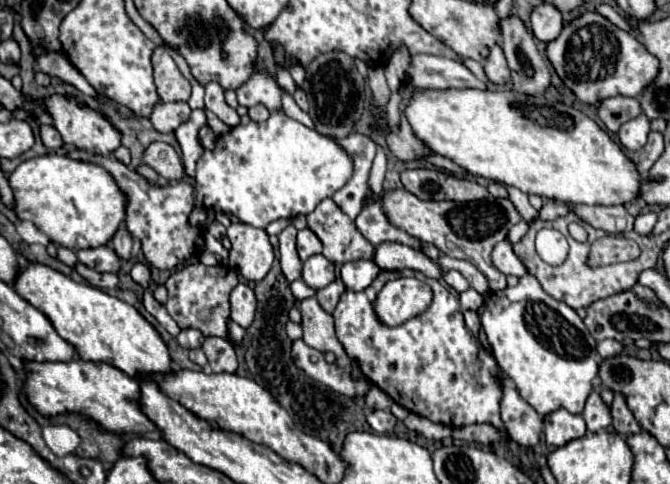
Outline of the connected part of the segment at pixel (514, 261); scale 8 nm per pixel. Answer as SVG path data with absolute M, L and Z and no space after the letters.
M502 240L494 246L492 250L492 264L502 272L502 274L514 274L514 276L524 276L526 268L522 266L522 262L516 258L516 254L512 252L512 244L508 240Z

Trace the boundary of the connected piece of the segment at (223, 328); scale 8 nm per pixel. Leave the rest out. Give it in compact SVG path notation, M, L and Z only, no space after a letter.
M192 262L172 274L166 282L168 302L166 310L176 320L180 328L196 328L204 336L218 336L230 340L228 320L230 320L230 294L238 284L238 272L230 266L204 266L202 262Z

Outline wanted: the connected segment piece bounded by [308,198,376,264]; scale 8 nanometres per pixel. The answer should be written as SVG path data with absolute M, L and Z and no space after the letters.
M330 198L322 200L318 208L308 214L308 228L320 238L324 244L322 254L334 264L374 258L374 244L358 232L354 220L350 220Z

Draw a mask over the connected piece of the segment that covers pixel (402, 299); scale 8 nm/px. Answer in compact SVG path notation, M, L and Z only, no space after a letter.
M416 278L390 280L376 300L378 318L384 324L398 326L410 316L424 312L432 300L430 286Z

